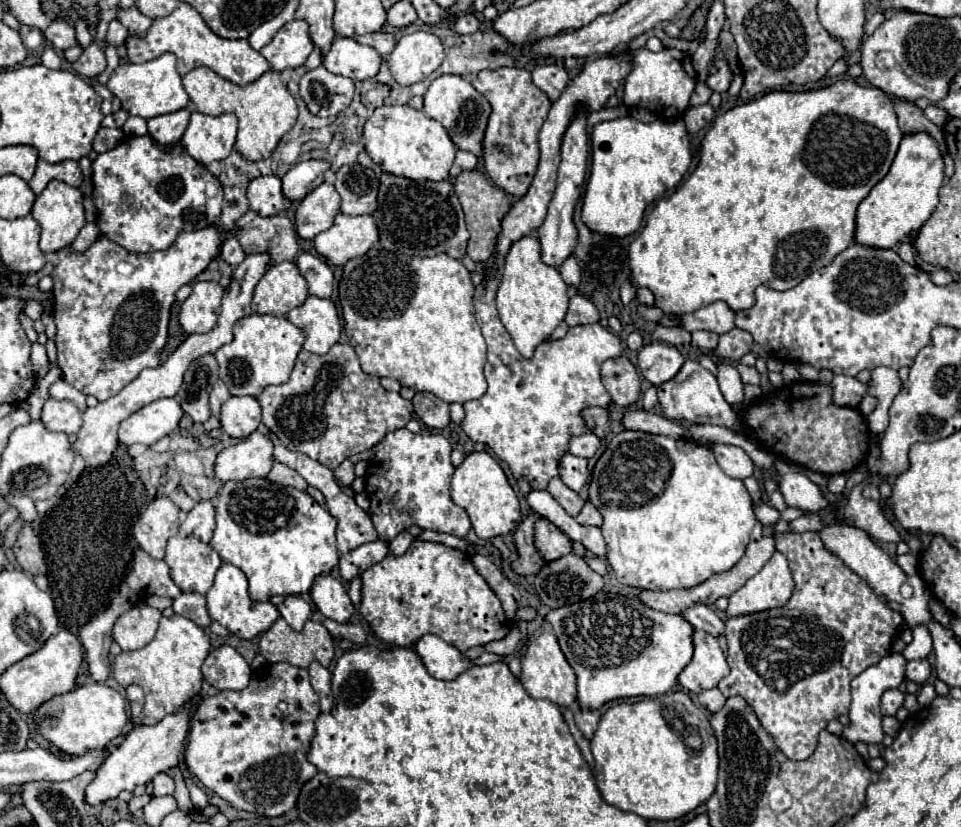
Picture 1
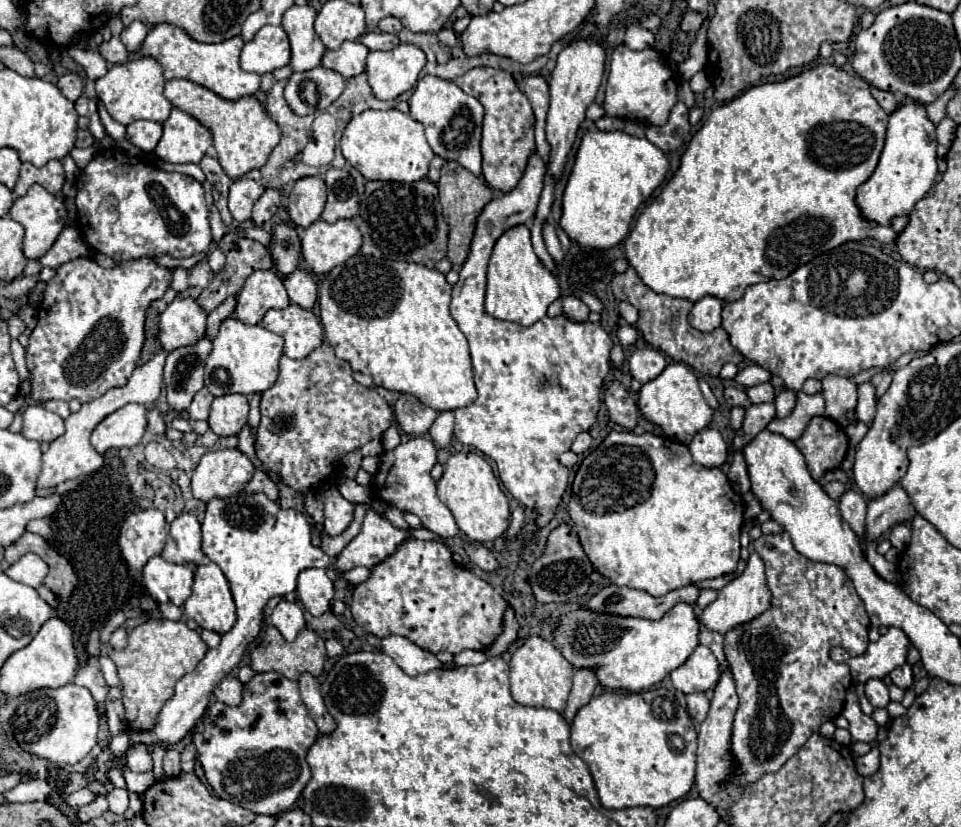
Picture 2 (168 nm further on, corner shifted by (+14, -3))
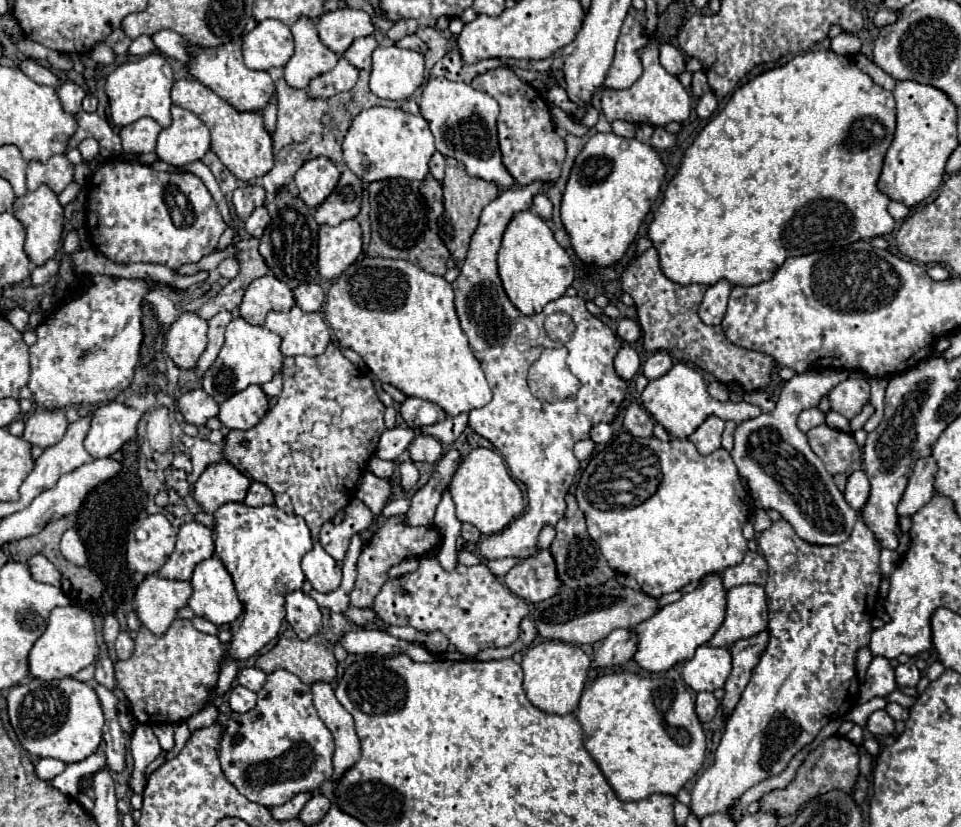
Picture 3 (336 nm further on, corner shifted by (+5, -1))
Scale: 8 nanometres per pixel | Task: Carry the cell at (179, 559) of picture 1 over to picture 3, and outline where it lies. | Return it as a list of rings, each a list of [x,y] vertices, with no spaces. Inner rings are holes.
[[[150,574],[134,596],[134,610],[140,622],[156,636],[162,636],[176,618],[176,612],[188,604],[192,594],[190,582],[162,580]]]

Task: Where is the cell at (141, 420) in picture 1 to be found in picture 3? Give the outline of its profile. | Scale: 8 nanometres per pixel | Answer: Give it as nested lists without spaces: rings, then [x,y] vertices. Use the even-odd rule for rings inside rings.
[[[110,402],[90,414],[90,430],[84,438],[92,458],[106,458],[118,452],[130,438],[136,436],[136,426],[142,414],[126,404]]]

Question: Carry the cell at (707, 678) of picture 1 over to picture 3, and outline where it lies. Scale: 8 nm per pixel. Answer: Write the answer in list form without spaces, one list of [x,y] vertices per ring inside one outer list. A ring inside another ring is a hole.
[[[700,646],[696,654],[684,662],[682,678],[696,692],[714,692],[724,686],[732,670],[732,658],[728,648]]]

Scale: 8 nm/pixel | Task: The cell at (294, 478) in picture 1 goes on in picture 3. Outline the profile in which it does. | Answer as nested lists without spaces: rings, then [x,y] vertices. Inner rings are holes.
[[[260,482],[250,484],[246,500],[244,500],[246,506],[264,506],[264,504],[272,504],[272,502],[274,502],[274,496],[264,484],[260,484]]]

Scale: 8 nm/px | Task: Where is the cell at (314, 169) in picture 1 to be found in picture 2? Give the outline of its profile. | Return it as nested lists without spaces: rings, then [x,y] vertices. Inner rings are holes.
[[[269,188],[263,192],[263,196],[255,202],[253,206],[253,222],[257,226],[261,226],[263,222],[267,222],[279,208],[279,204],[283,202],[283,190],[275,190],[275,188]]]

